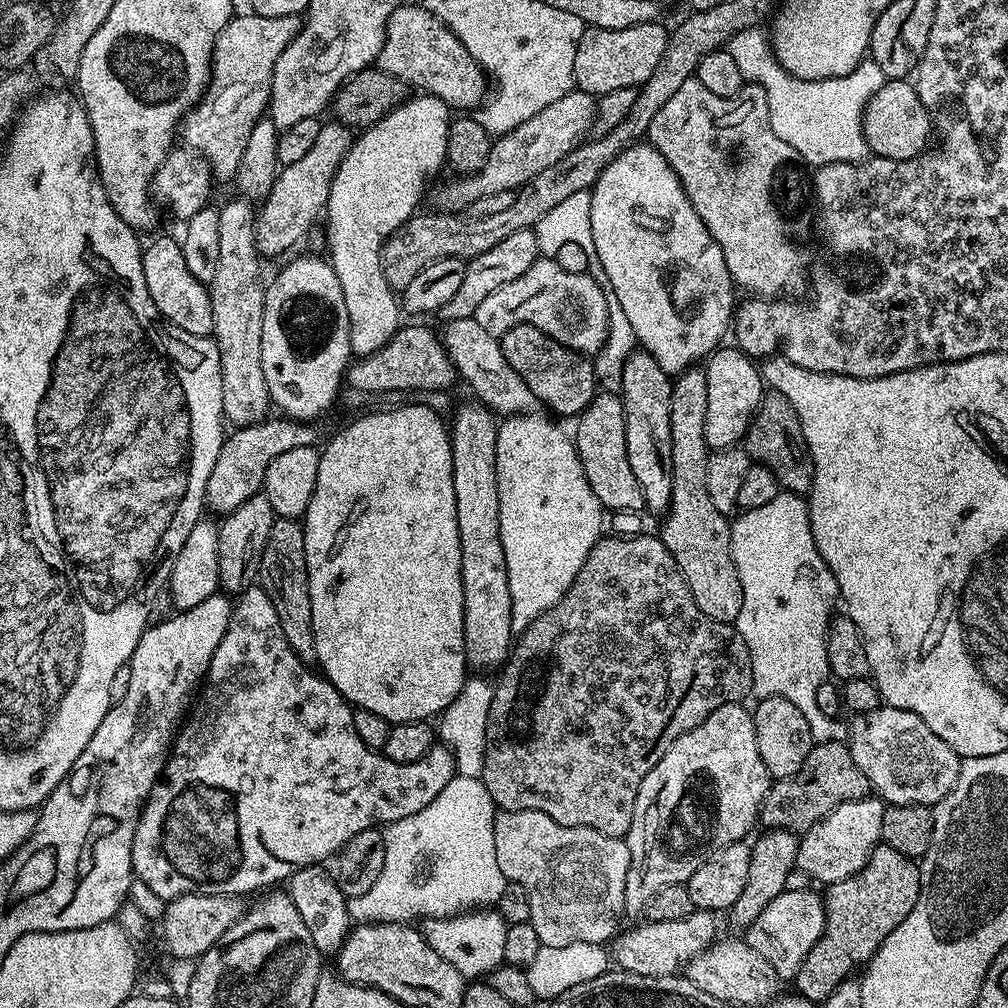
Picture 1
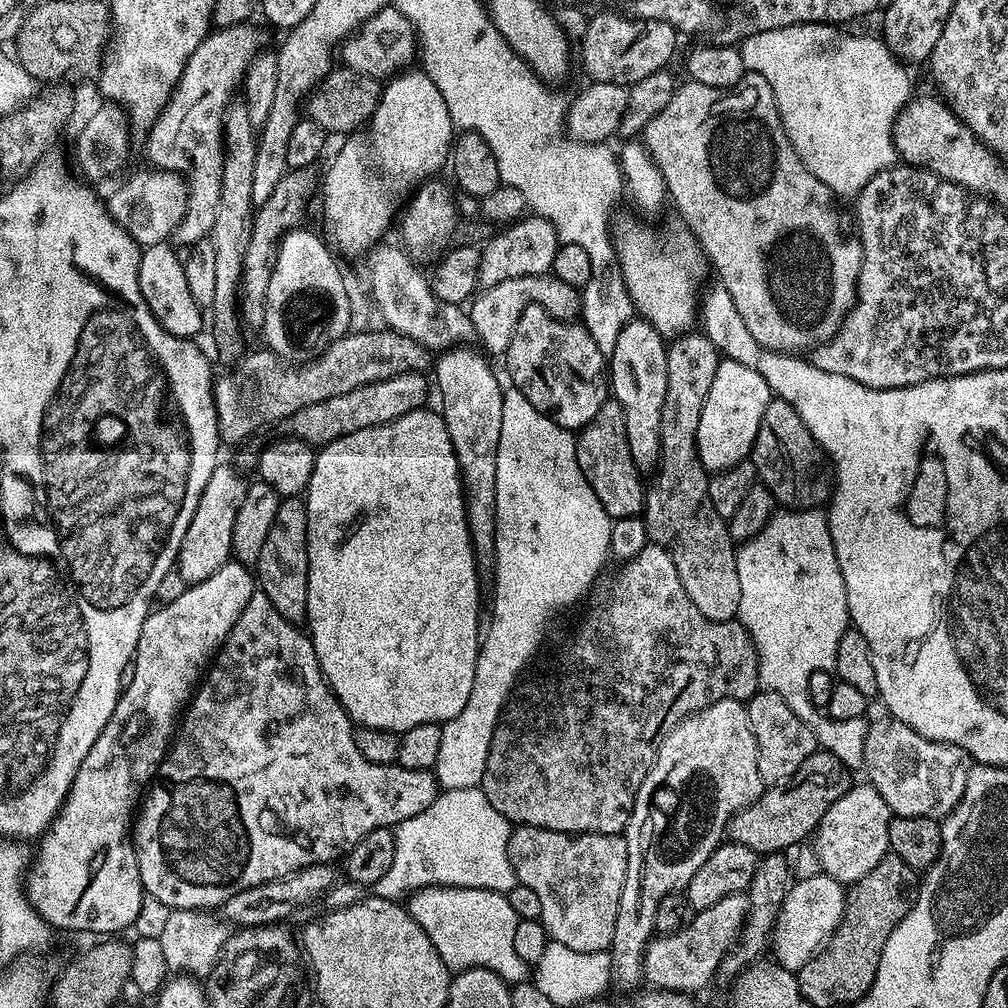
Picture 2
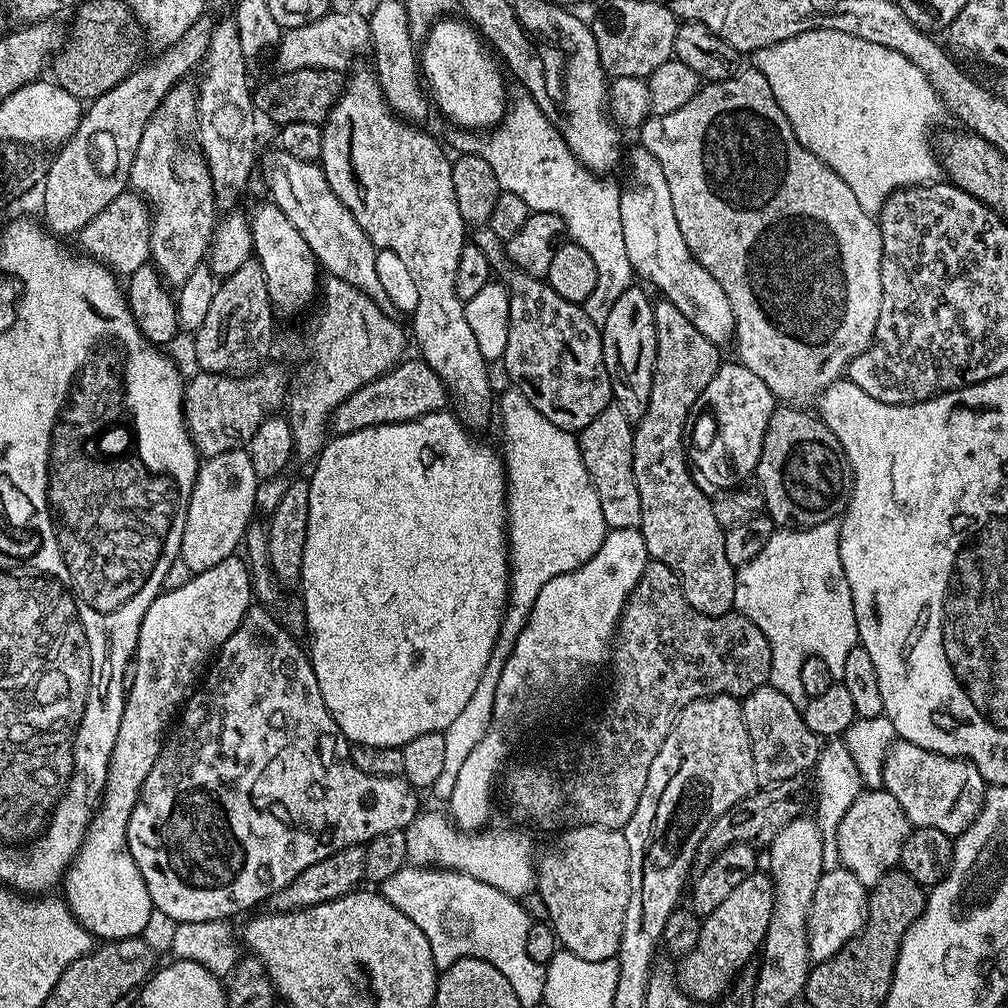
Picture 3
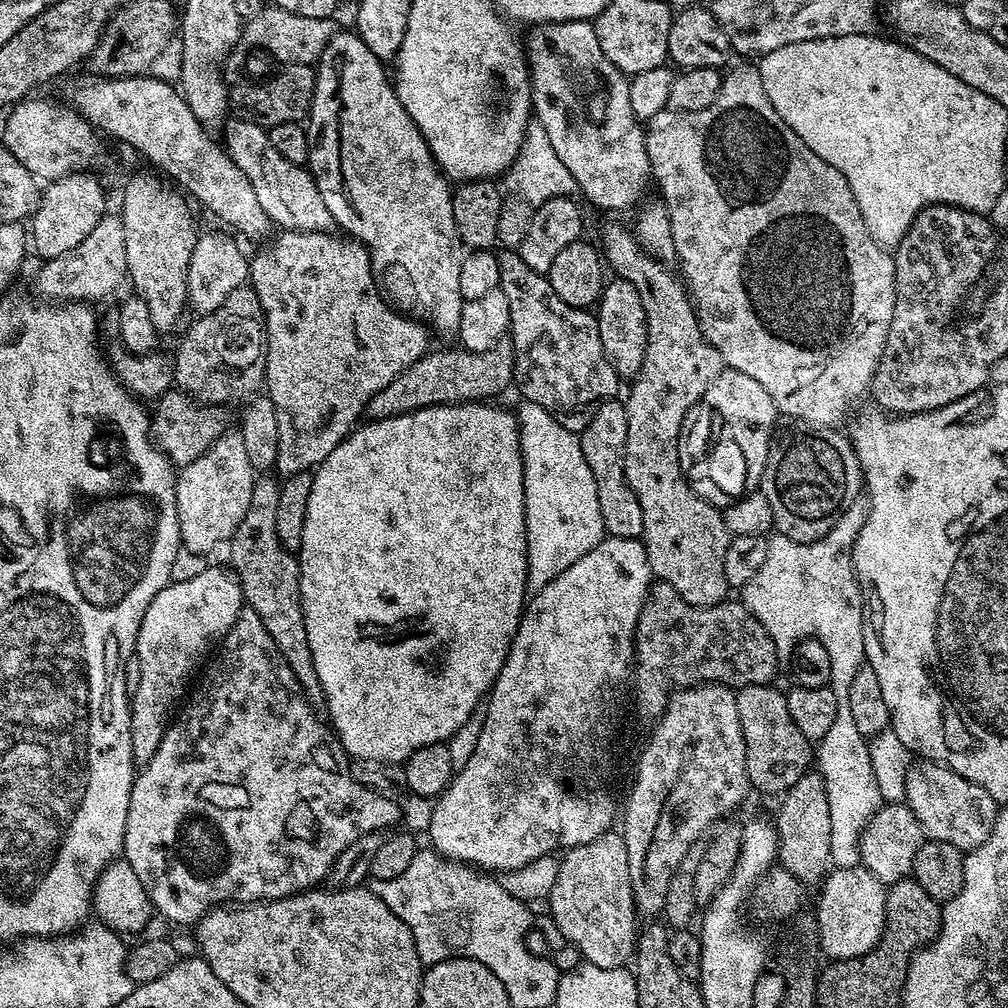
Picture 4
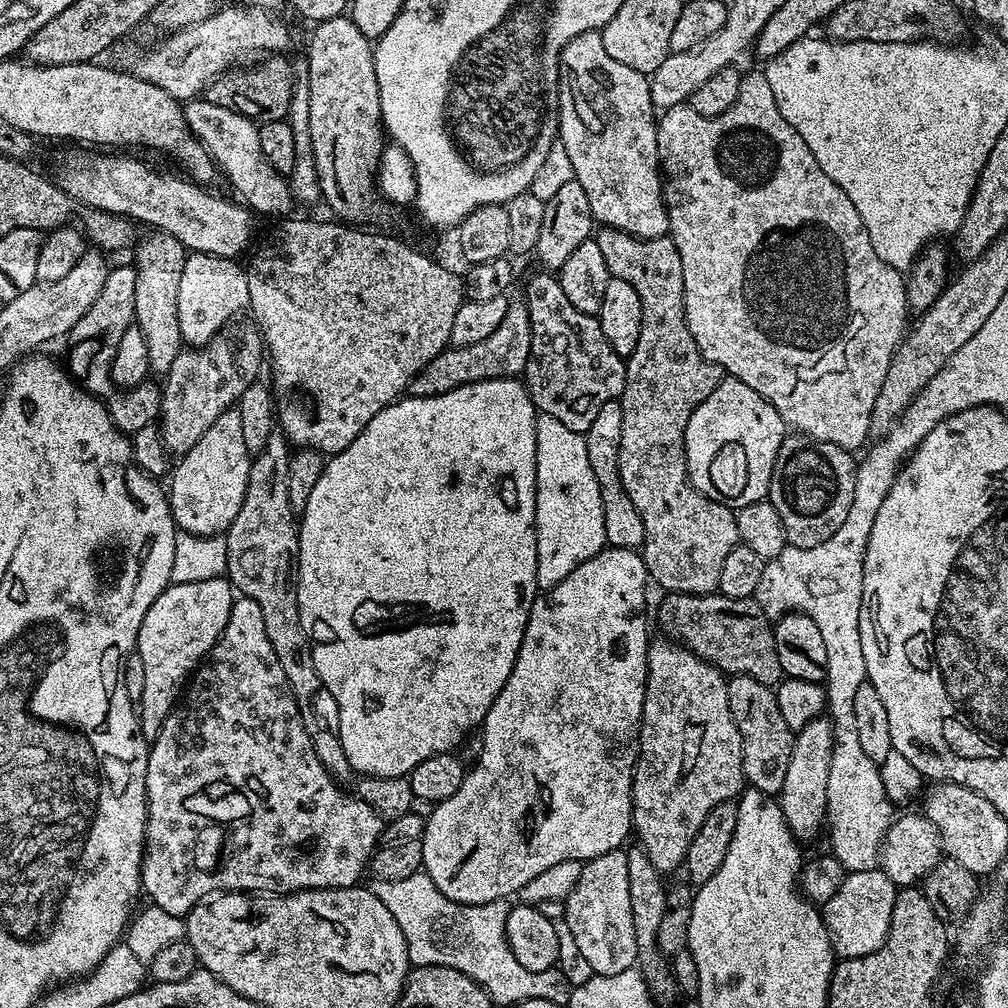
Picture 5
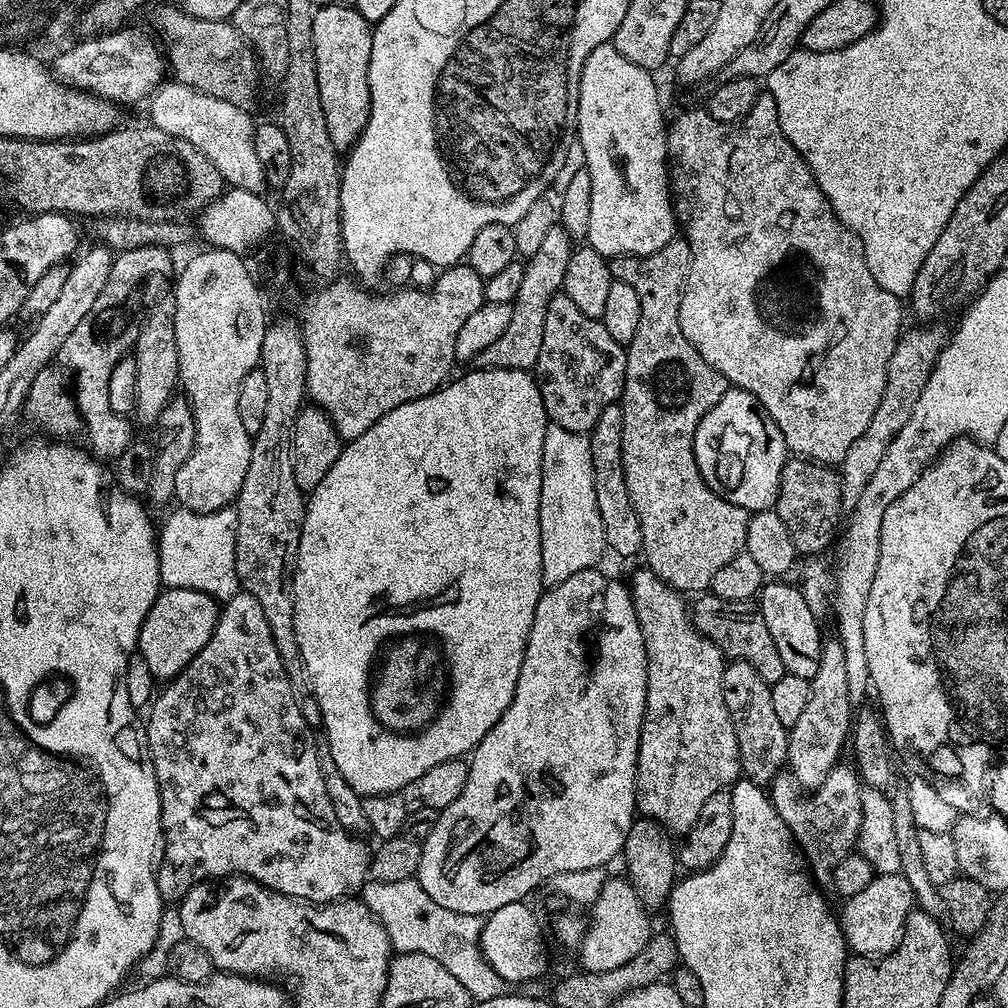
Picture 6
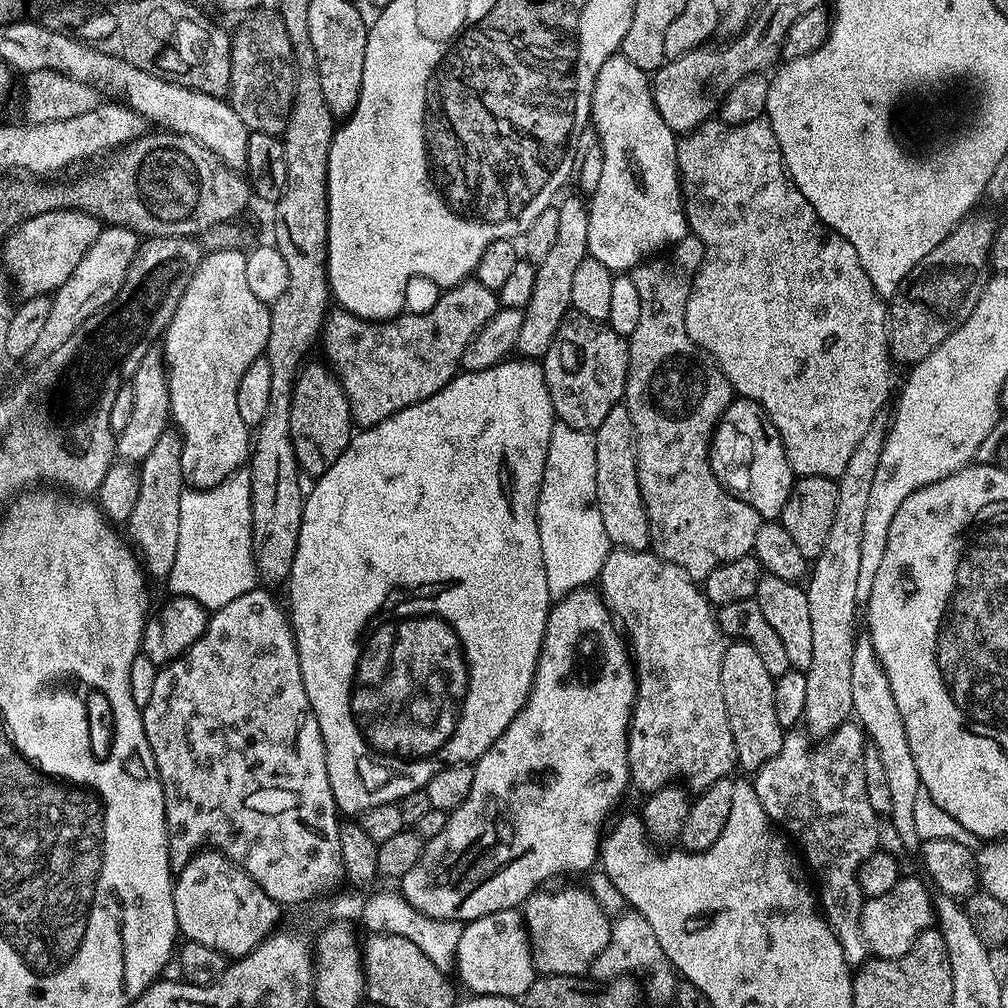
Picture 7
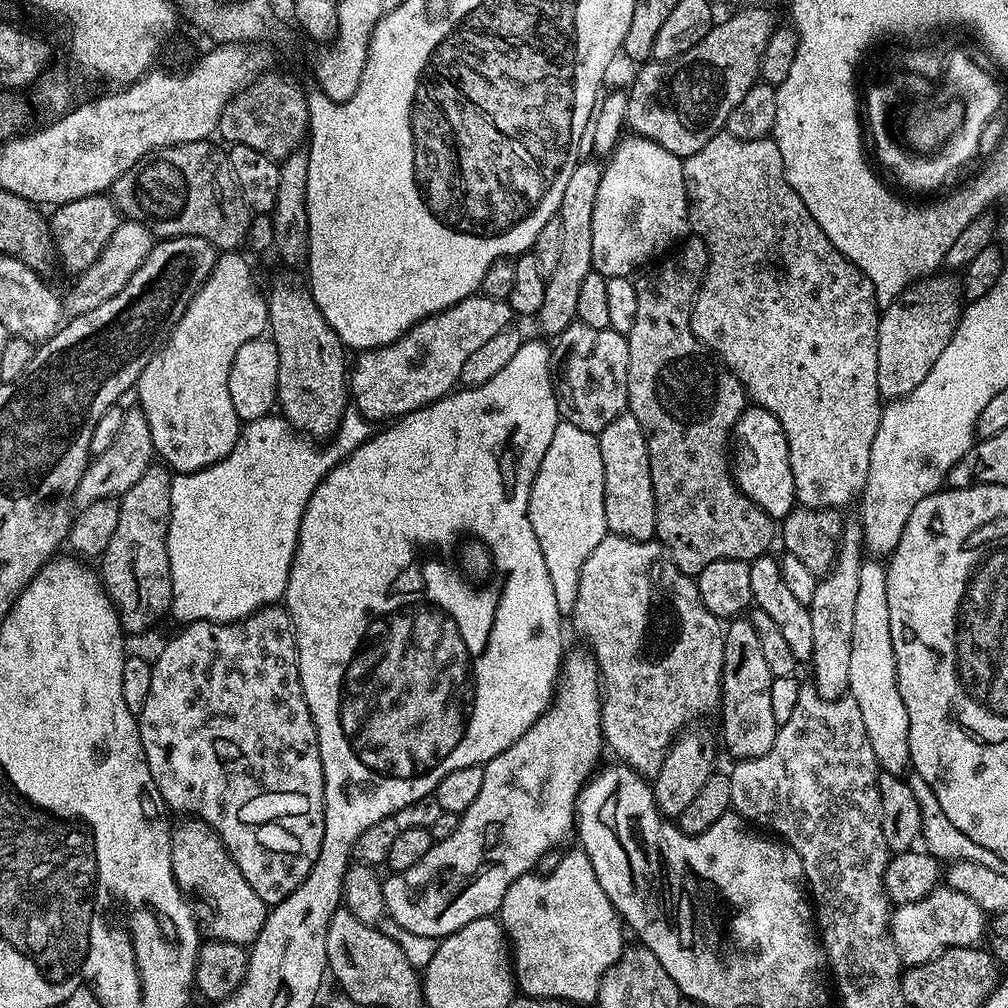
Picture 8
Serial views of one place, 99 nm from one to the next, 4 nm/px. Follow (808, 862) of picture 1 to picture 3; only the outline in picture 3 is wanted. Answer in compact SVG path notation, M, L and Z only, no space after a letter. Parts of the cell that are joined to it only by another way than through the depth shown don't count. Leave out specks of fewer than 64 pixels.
M864 790L846 811L837 828L835 850L839 863L849 868L864 885L876 884L899 865L909 831L906 810L898 806L898 798L894 798L894 794L883 790Z

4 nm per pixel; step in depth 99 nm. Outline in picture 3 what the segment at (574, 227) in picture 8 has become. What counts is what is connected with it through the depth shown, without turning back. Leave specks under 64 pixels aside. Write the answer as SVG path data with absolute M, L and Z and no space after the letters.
M405 358L389 372L383 372L378 378L366 382L366 386L354 390L354 394L350 394L346 402L339 404L332 411L330 428L335 435L345 436L354 434L354 430L366 430L370 426L417 420L431 412L443 412L449 404L448 388L432 367L425 360Z

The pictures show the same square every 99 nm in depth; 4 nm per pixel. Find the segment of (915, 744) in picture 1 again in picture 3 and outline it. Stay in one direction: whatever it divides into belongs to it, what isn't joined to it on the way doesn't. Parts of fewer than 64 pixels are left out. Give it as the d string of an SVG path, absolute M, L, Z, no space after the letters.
M901 739L896 740L885 758L882 788L898 798L909 825L942 830L942 834L953 838L962 835L978 818L986 791L980 768L972 761L943 756Z

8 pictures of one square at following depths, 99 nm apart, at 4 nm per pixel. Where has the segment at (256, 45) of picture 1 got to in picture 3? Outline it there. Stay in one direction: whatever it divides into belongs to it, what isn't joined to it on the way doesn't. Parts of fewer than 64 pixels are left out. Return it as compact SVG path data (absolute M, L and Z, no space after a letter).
M188 82L176 84L168 91L150 122L146 122L146 130L142 130L128 179L131 191L144 197L152 213L148 251L151 263L161 280L176 290L205 263L218 223L208 165L195 147L184 145L184 139L196 132L196 94L197 89L193 85L191 88Z

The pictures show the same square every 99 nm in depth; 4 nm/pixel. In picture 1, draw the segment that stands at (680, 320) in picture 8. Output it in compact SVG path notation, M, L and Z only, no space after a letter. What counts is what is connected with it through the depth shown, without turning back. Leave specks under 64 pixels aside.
M693 366L680 373L672 381L670 394L670 454L672 455L672 489L668 510L663 517L664 532L659 533L660 541L670 550L674 562L680 567L680 573L690 586L690 594L706 614L706 618L720 624L732 624L742 610L742 582L732 557L732 530L730 520L725 513L714 510L710 494L706 490L706 462L710 451L706 442L706 374L703 367Z

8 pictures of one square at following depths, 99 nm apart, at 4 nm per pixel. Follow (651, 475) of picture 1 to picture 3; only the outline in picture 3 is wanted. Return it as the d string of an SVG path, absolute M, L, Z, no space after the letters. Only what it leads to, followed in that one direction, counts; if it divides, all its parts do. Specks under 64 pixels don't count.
M631 286L624 290L618 302L611 307L604 326L600 328L602 354L606 362L606 374L610 374L613 401L633 422L646 414L646 402L650 402L650 386L654 386L656 361L653 301L648 300L647 294L643 292L645 289L640 288Z

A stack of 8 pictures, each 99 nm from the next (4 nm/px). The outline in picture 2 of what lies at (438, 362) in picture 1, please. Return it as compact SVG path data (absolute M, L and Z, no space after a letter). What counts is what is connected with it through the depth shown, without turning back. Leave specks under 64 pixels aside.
M383 330L384 332L349 331L348 335L338 338L319 356L307 362L285 362L273 352L249 351L242 359L231 365L229 372L215 377L212 397L216 407L218 434L225 445L240 444L247 436L268 428L271 424L279 425L289 420L294 413L306 406L314 406L314 402L326 402L326 398L338 398L338 394L346 394L350 390L358 390L358 386L366 386L372 382L382 382L386 378L394 378L407 372L429 371L434 356L424 345L414 342L414 338L403 336L401 332Z

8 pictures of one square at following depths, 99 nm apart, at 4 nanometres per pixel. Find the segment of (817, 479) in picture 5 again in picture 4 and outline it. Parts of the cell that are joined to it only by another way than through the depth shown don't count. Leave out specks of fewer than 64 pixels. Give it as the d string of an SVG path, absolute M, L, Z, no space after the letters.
M784 422L772 433L769 457L766 461L764 477L760 479L760 488L770 501L770 510L774 510L774 528L777 533L794 542L809 544L826 534L846 514L846 506L862 494L862 473L856 451L852 449L851 439L840 430L818 428L815 424L803 422Z

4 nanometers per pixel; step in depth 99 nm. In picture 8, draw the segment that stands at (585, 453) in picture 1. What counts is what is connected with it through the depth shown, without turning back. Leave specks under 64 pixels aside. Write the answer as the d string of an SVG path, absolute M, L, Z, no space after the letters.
M625 411L610 426L598 434L602 450L602 474L604 475L604 501L606 502L606 526L609 533L631 540L656 539L656 503L654 482L650 478L650 454L648 433L642 430L638 418Z

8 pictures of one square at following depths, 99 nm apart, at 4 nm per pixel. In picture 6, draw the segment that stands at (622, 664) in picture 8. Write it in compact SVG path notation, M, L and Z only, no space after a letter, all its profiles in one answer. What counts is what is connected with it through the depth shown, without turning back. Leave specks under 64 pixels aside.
M640 566L640 569L630 579L630 591L632 593L632 605L638 618L638 626L642 630L642 638L646 646L646 662L648 663L648 685L646 686L646 706L644 707L644 721L640 731L640 749L636 759L636 803L639 811L649 820L656 820L663 828L672 834L689 832L698 822L698 814L702 814L702 806L706 806L706 798L710 794L718 794L723 788L731 789L736 781L741 779L740 755L738 754L738 738L734 734L734 722L730 722L730 710L726 710L726 698L722 690L722 678L726 667L726 657L710 638L706 638L692 625L689 605L684 605L685 597L671 588L658 574L651 572L648 567Z

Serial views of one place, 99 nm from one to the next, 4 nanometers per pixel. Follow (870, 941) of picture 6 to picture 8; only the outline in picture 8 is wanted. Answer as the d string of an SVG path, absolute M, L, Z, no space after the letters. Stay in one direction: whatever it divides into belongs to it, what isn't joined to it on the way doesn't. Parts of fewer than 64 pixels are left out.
M938 886L918 902L893 907L888 931L905 965L915 966L933 960L948 948L970 948L979 945L986 936L986 913L966 894L947 886Z

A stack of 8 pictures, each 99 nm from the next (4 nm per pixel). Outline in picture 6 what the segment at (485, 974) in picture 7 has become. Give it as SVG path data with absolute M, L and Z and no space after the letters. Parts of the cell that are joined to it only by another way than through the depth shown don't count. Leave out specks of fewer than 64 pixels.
M510 902L510 906L489 912L480 935L480 948L486 962L508 986L528 984L548 968L548 944L544 941L540 920L526 905L524 902Z

